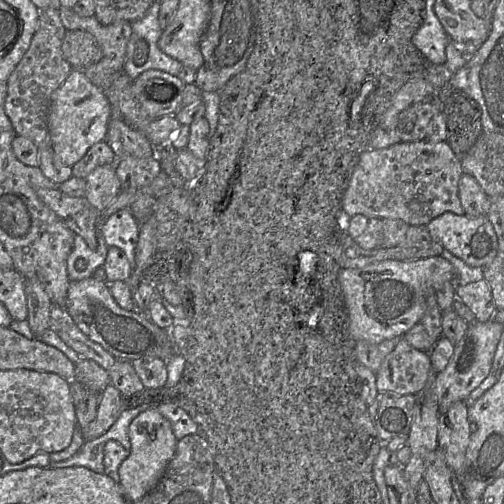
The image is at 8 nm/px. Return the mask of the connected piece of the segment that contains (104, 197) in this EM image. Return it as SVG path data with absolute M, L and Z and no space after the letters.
M115 164L95 168L86 177L85 198L98 210L104 210L121 192L121 183L117 177Z

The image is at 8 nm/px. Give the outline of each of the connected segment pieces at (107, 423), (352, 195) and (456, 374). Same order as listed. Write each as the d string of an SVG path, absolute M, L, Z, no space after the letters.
M109 384L102 393L95 419L82 432L86 441L92 441L105 434L116 422L122 412L120 391Z
M424 139L414 142L400 142L383 149L369 148L362 153L357 165L355 166L352 172L347 189L342 199L342 214L343 216L350 217L357 214L361 214L367 217L376 217L381 219L399 219L406 222L409 225L427 225L431 220L445 212L453 212L458 215L463 215L465 214L465 212L461 205L458 192L458 184L462 174L463 172L461 166L461 158L453 152L452 148L450 147L447 141L432 142L428 139Z
M491 319L471 323L466 334L455 345L447 366L434 376L434 393L438 400L440 414L456 401L466 401L470 393L488 376L503 326Z

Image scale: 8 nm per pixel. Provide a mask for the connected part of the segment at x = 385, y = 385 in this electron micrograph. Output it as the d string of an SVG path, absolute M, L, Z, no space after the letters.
M401 337L375 372L377 389L419 396L431 372L429 352L412 347Z

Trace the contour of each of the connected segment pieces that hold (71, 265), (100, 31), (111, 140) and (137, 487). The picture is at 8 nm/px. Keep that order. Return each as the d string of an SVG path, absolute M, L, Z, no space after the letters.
M97 230L97 241L97 248L92 249L80 235L76 234L73 249L67 259L67 270L71 281L92 277L95 270L104 265L107 245L99 230Z
M60 7L60 18L64 28L69 30L84 30L97 41L102 51L101 59L84 72L87 79L106 93L114 79L124 69L127 44L132 34L132 23L118 21L103 25L96 17L81 17L72 8Z
M110 119L106 141L118 160L128 156L149 158L155 154L156 148L144 133L123 119Z
M154 408L143 411L133 419L128 435L131 443L130 454L119 467L118 482L127 498L134 503L159 483L176 452L178 440L175 438L170 422Z

